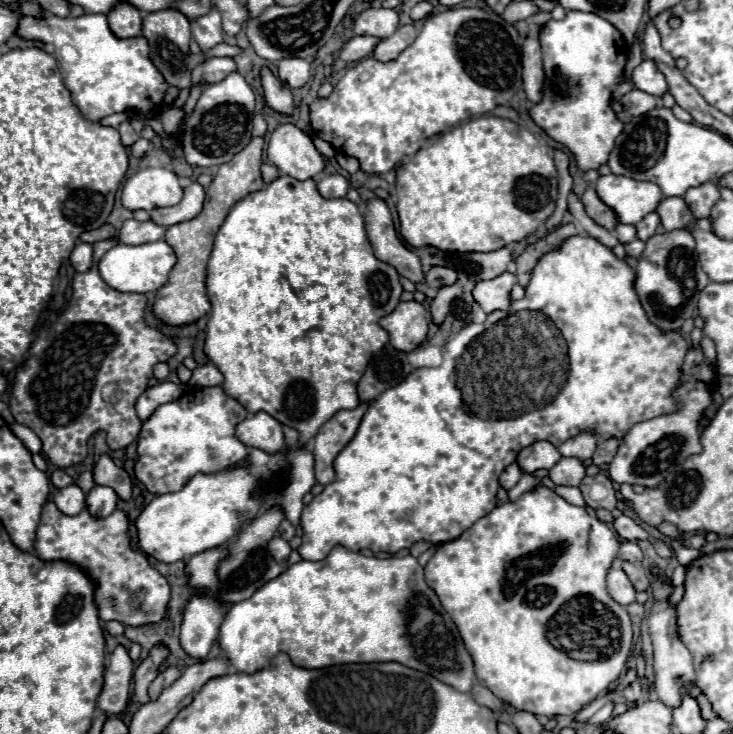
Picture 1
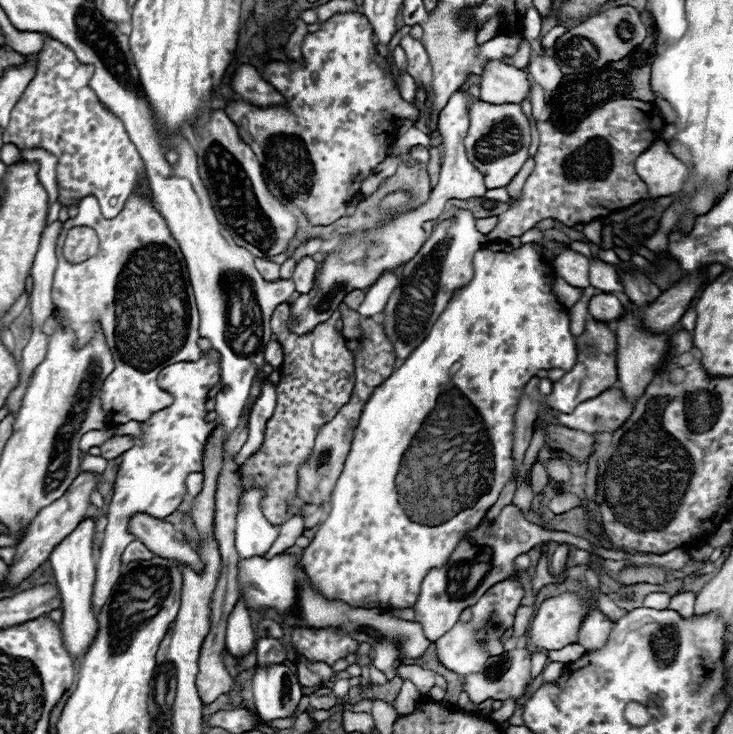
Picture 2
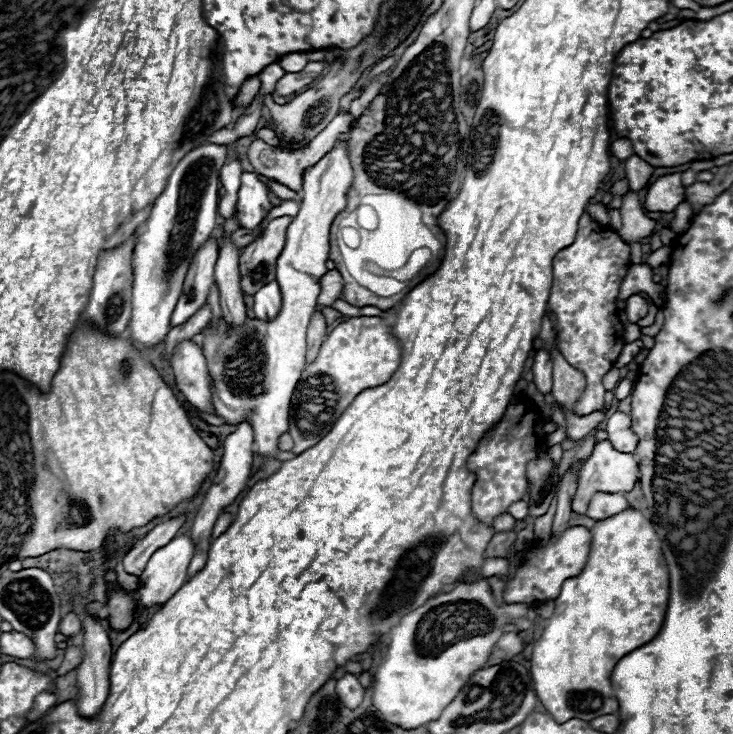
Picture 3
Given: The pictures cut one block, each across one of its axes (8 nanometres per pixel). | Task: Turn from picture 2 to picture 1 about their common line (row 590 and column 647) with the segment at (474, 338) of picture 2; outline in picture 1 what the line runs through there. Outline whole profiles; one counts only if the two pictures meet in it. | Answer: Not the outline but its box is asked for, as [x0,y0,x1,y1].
[298,236,690,560]

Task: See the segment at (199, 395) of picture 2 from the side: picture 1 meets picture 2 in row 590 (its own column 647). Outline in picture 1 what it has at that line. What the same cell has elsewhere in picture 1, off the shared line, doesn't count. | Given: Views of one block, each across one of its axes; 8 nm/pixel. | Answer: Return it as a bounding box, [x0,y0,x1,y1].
[622,88,656,116]

